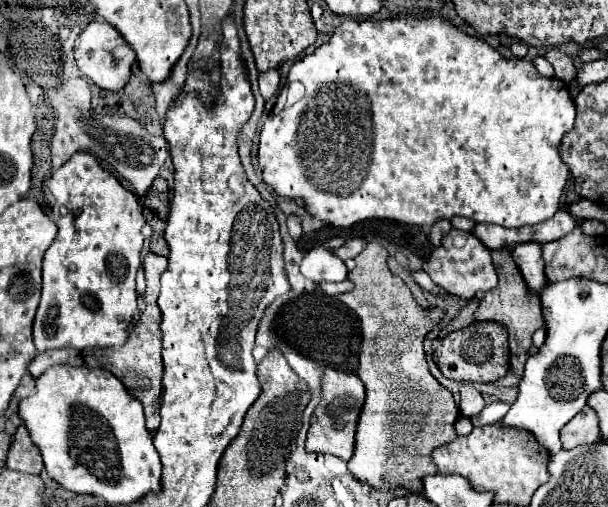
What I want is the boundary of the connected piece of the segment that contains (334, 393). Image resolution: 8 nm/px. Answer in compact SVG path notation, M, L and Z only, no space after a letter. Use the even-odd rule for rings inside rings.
M327 368L323 374L323 396L311 416L311 428L307 434L307 452L333 454L341 460L351 460L355 452L355 432L359 424L359 412L365 400L365 386L357 374Z

